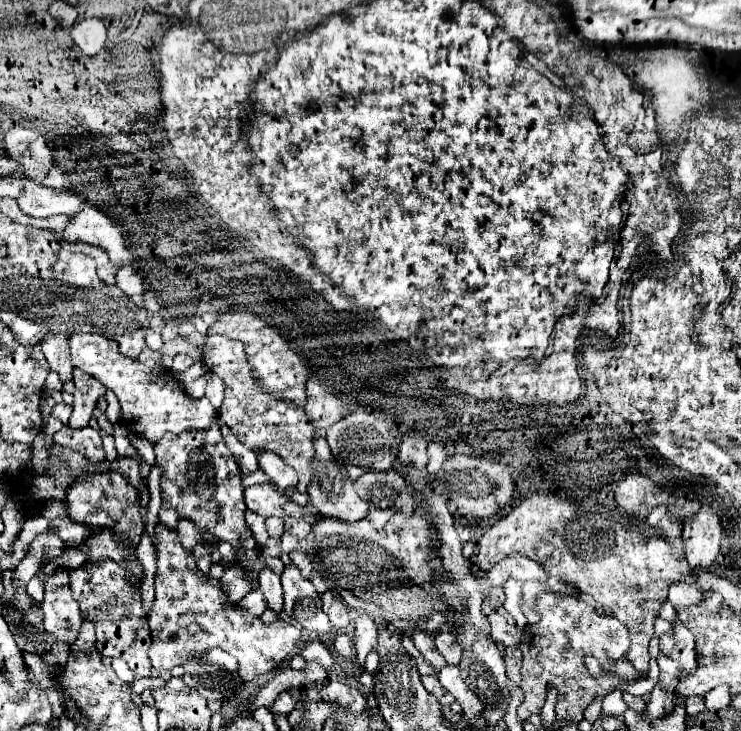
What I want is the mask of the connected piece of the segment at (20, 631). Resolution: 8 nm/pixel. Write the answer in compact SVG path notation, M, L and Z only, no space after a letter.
M20 586L18 592L12 594L10 600L2 602L2 608L6 610L4 618L6 624L12 628L12 636L16 644L24 652L32 654L46 654L52 650L56 640L44 632L44 614L32 606L32 598L28 596L26 588Z

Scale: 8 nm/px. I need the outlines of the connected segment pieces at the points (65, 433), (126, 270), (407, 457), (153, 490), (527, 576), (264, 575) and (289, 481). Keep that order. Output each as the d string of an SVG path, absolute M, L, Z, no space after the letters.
M64 426L60 432L54 434L54 440L60 446L70 446L74 450L80 450L90 464L100 464L106 460L106 454L102 450L102 436L98 430L89 426L77 430Z
M122 266L118 270L118 278L116 278L116 286L120 290L124 290L128 294L128 298L138 306L144 308L144 286L142 286L142 278L138 276L138 272L132 266Z
M408 438L406 442L400 444L398 460L404 466L410 464L410 466L416 466L418 470L425 469L428 464L427 447L428 442L422 438Z
M155 463L154 466L151 467L148 478L147 488L150 494L150 501L147 506L147 518L145 525L146 532L150 535L151 538L153 538L153 544L155 543L154 530L156 525L160 522L158 513L162 504L160 477L161 468L158 466L158 464Z
M512 556L512 558L506 558L502 562L498 562L490 572L488 572L488 578L492 582L492 586L504 586L506 580L514 578L514 580L534 580L534 582L546 582L548 574L534 562L534 560L528 560L524 556Z
M270 568L260 572L260 590L264 594L264 602L270 610L274 610L276 614L282 612L284 606L284 594L280 588L280 576L274 574Z
M264 452L258 456L260 470L266 472L266 476L278 484L280 490L285 491L287 488L296 488L298 476L292 467L284 464L284 460L272 452Z

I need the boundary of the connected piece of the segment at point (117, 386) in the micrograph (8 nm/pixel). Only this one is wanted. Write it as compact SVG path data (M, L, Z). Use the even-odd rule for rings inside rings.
M72 334L70 336L72 364L90 376L98 378L108 390L116 394L122 406L120 424L148 442L156 444L164 434L180 434L190 428L206 428L217 416L208 398L201 397L190 400L180 388L180 380L176 374L161 367L149 368L138 360L126 358L120 354L118 344L110 338L98 334Z

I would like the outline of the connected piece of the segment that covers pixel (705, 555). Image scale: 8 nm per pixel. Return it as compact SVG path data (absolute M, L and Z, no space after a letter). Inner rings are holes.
M702 506L700 512L684 526L684 558L692 572L702 572L718 556L722 526L716 512L708 506Z

